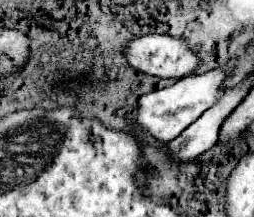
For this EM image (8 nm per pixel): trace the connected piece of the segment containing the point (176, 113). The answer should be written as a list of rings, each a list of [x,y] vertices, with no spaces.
[[[209,71],[203,75],[189,75],[185,79],[179,79],[175,85],[147,93],[139,97],[139,109],[137,109],[137,125],[145,129],[153,139],[167,143],[181,135],[183,129],[187,129],[195,119],[201,117],[203,111],[207,111],[215,101],[223,87],[223,81],[227,77],[227,71]]]

